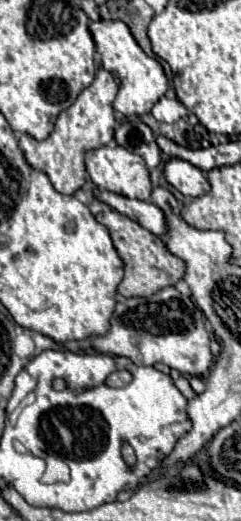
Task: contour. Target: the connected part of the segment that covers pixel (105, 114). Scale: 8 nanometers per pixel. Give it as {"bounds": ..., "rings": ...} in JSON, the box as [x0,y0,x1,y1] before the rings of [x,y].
{"bounds":[18,68,118,194],"rings":[[[100,68],[92,86],[88,86],[76,98],[76,102],[58,116],[54,130],[46,140],[38,142],[38,140],[30,138],[28,134],[20,136],[18,146],[24,152],[24,158],[30,164],[30,168],[44,172],[60,194],[74,194],[76,190],[80,190],[84,186],[84,182],[86,182],[84,154],[88,150],[110,144],[110,140],[114,138],[116,120],[114,120],[112,102],[116,98],[116,92],[118,92],[118,86],[114,82],[114,76],[110,72],[106,72],[104,68]]]}

